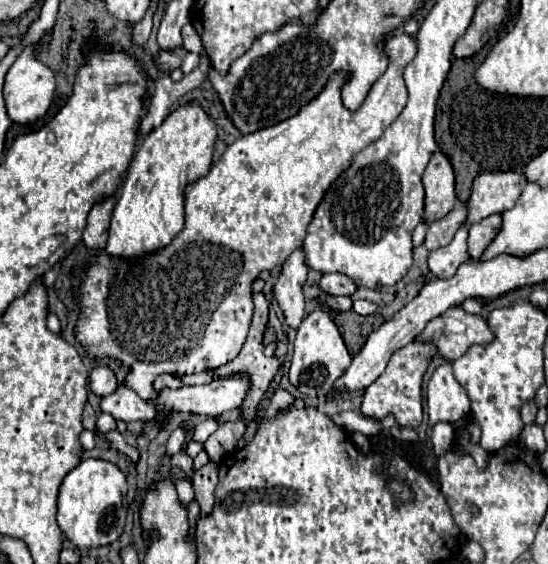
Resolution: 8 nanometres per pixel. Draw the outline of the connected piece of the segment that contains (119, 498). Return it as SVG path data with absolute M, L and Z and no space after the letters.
M83 460L77 468L73 468L61 488L59 488L59 510L57 522L63 534L77 548L97 548L103 544L115 542L125 528L127 518L127 480L125 474L107 460Z

